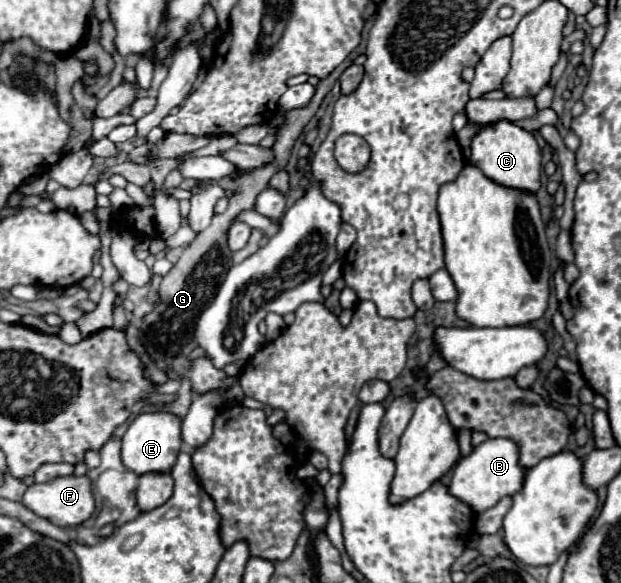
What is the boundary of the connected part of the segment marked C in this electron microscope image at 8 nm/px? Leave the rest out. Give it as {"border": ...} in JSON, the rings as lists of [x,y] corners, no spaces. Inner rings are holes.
{"border":[[[500,120],[496,124],[486,126],[490,132],[494,132],[490,138],[488,136],[478,136],[478,140],[472,140],[470,146],[470,162],[476,164],[482,174],[490,180],[494,180],[500,186],[506,188],[518,188],[524,192],[538,192],[540,188],[540,170],[542,170],[542,152],[534,140],[534,136],[512,122]]]}

